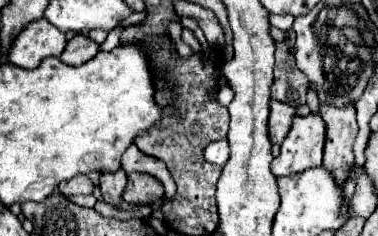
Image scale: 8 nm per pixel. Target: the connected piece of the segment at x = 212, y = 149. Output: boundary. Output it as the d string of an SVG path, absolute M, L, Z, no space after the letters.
M216 140L204 148L204 158L212 164L222 166L222 164L226 164L228 156L230 156L230 148L228 148L226 140Z

